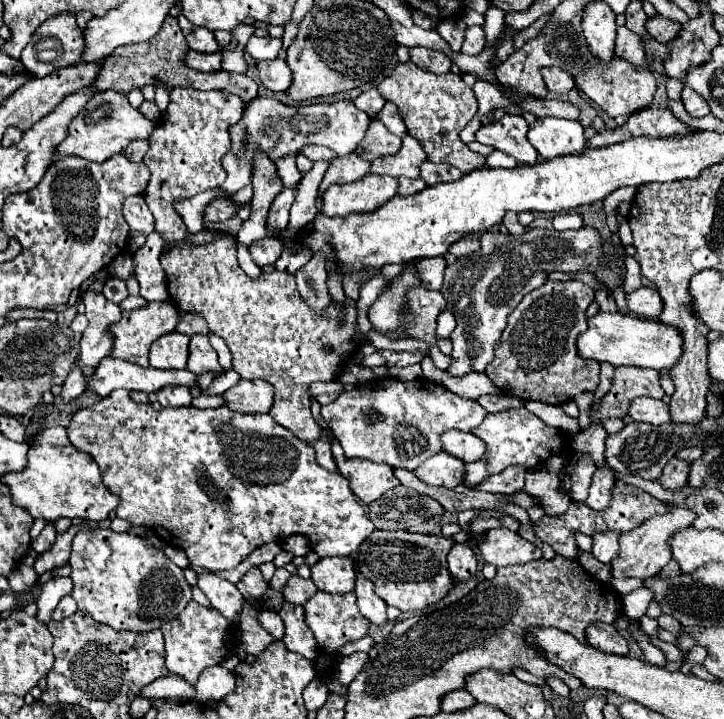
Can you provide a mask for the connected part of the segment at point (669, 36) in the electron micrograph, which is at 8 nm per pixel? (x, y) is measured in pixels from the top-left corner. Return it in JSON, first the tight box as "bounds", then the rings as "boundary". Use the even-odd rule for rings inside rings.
{"bounds":[646,16,682,42],"boundary":[[[654,16],[654,18],[648,18],[646,28],[658,42],[670,42],[680,34],[682,26],[680,26],[680,22],[668,20],[664,16]]]}

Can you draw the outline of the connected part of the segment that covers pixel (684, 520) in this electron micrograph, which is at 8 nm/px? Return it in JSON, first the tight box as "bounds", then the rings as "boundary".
{"bounds":[612,504,696,580],"boundary":[[[666,504],[668,512],[666,514],[656,514],[654,518],[648,518],[642,522],[642,526],[630,530],[630,534],[620,536],[620,556],[612,562],[612,574],[614,578],[628,578],[636,576],[646,580],[648,576],[656,574],[660,568],[664,568],[672,556],[670,556],[670,534],[676,534],[678,530],[684,530],[686,526],[692,526],[696,514],[688,508],[680,508],[678,504]]]}

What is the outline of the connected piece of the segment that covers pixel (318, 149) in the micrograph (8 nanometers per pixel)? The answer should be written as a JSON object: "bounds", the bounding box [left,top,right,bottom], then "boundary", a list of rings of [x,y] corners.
{"bounds":[302,146,338,162],"boundary":[[[306,146],[306,148],[302,148],[302,154],[304,154],[306,158],[310,158],[312,162],[316,162],[316,160],[332,162],[332,160],[338,156],[338,154],[334,154],[334,150],[322,148],[322,146]]]}

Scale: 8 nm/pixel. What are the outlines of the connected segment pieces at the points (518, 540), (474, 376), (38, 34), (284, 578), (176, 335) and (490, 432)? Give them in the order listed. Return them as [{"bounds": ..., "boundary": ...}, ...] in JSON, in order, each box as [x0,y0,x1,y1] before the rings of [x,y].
[{"bounds":[478,526,542,566],"boundary":[[[504,526],[486,532],[478,548],[482,552],[482,558],[494,566],[522,566],[526,562],[542,558],[540,548],[524,540],[518,532],[508,530]]]},{"bounds":[420,356,502,398],"boundary":[[[430,356],[422,358],[420,366],[422,366],[424,376],[428,380],[434,380],[436,384],[450,388],[454,394],[460,394],[466,398],[478,398],[482,394],[494,394],[494,396],[502,394],[500,390],[496,390],[494,382],[490,382],[490,378],[484,376],[484,372],[470,372],[466,376],[452,376],[450,372],[436,368]]]},{"bounds":[20,14,86,76],"boundary":[[[58,14],[42,22],[34,32],[32,42],[24,48],[20,60],[34,76],[46,76],[58,68],[78,64],[78,58],[82,58],[82,46],[86,46],[86,42],[82,42],[82,30],[76,26],[74,14]]]},{"bounds":[270,568,292,592],"boundary":[[[278,568],[278,570],[274,572],[274,576],[272,576],[272,580],[270,580],[270,588],[274,588],[274,590],[278,590],[278,592],[282,592],[290,576],[292,576],[292,574],[290,574],[290,572],[286,570],[286,568]]]},{"bounds":[150,332,190,368],"boundary":[[[170,332],[160,336],[152,348],[150,348],[150,366],[152,368],[186,368],[186,358],[188,358],[188,344],[190,338],[180,332]]]},{"bounds":[464,406,566,488],"boundary":[[[524,406],[510,408],[498,414],[488,414],[484,422],[472,430],[472,434],[476,434],[486,442],[486,456],[476,464],[466,466],[464,486],[468,488],[476,488],[490,474],[500,474],[508,466],[520,465],[526,469],[533,469],[536,464],[544,462],[550,456],[562,456],[566,442],[560,430],[546,426],[536,414],[530,414]]]}]

